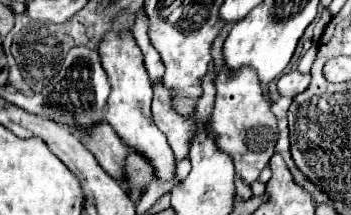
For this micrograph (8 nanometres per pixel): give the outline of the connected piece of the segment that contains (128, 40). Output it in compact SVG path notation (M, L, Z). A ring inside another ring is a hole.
M129 30L123 32L107 32L103 38L103 44L99 46L103 68L109 76L111 84L111 96L107 100L105 120L113 126L113 130L121 136L121 140L147 156L151 164L155 166L155 174L159 180L171 180L175 174L175 158L171 152L171 146L165 138L165 134L155 126L151 116L151 100L153 100L153 88L143 64L143 52L135 42L135 36Z

